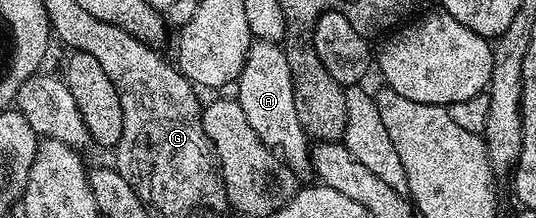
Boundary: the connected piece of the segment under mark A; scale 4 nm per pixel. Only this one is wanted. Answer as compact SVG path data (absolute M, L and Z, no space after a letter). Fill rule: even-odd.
M253 41L246 64L234 83L234 97L240 103L242 112L246 112L246 121L260 137L260 142L266 144L266 148L270 148L293 174L303 176L312 170L310 139L302 124L298 124L290 64L286 64L286 56L279 45Z

